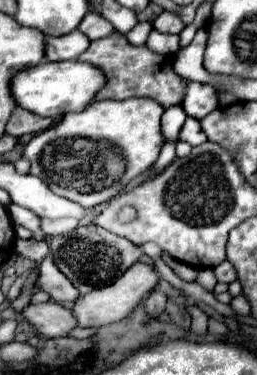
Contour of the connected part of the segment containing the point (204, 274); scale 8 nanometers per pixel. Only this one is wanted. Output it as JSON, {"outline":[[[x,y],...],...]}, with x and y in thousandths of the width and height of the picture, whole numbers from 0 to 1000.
{"outline":[[[782,715],[782,720],[767,725],[759,752],[774,752],[798,773],[829,779],[829,768],[837,768],[837,757],[844,757],[844,741],[837,741],[837,731],[829,731],[821,715]]]}

